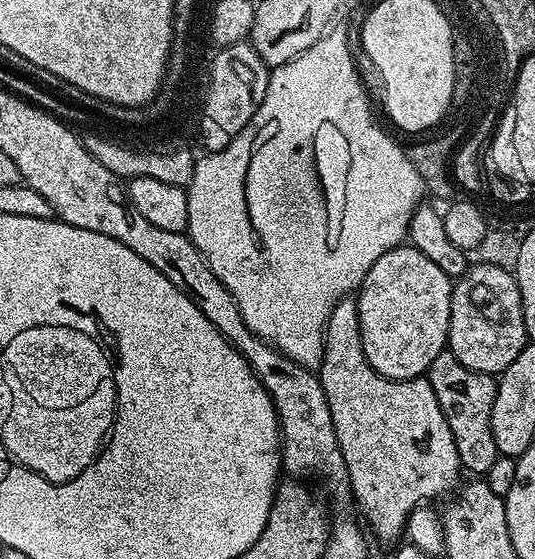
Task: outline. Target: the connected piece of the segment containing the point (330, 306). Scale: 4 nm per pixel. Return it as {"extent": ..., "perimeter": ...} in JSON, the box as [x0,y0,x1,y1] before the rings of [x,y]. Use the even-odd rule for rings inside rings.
{"extent":[185,26,424,370],"perimeter":[[[334,26],[316,42],[316,46],[308,46],[304,54],[273,69],[264,102],[260,102],[248,126],[244,126],[244,130],[240,130],[240,134],[236,134],[236,138],[232,138],[232,142],[224,146],[224,150],[199,155],[194,162],[192,178],[185,187],[188,198],[186,232],[196,250],[200,250],[200,254],[208,262],[212,274],[216,274],[216,278],[224,282],[224,290],[232,294],[248,330],[266,341],[271,348],[292,358],[292,362],[311,370],[317,370],[322,364],[322,337],[332,310],[338,305],[338,301],[347,299],[351,293],[362,287],[362,279],[381,256],[388,254],[388,250],[399,247],[407,239],[410,220],[424,196],[422,179],[416,166],[408,162],[406,148],[398,145],[392,137],[386,136],[385,130],[374,121],[374,116],[370,113],[370,100],[362,89],[362,80],[358,77],[353,54],[355,53],[346,40],[346,28]]]}

